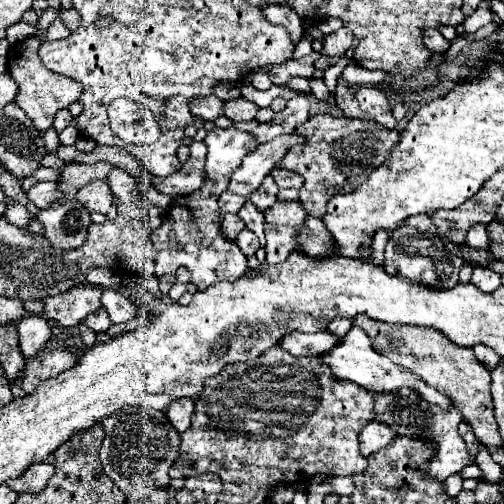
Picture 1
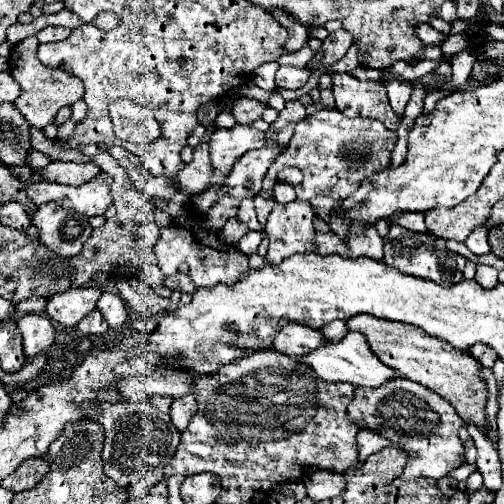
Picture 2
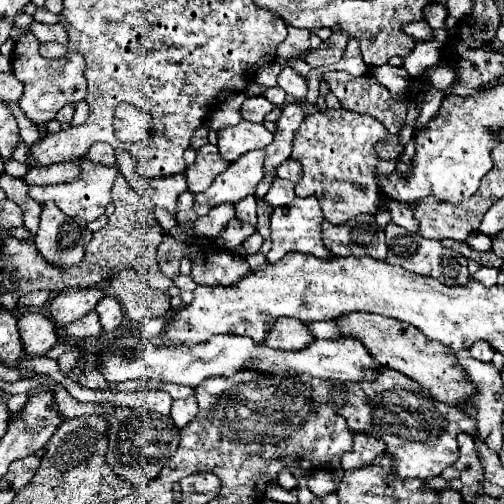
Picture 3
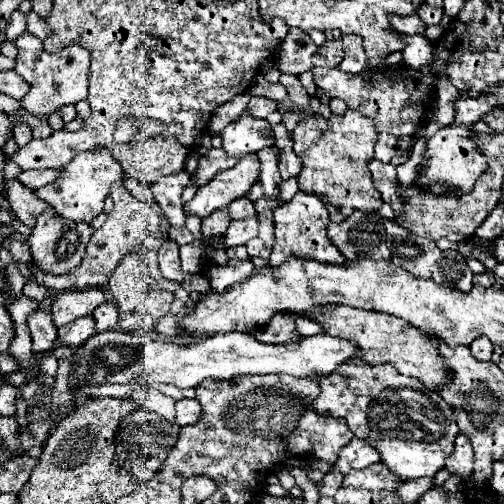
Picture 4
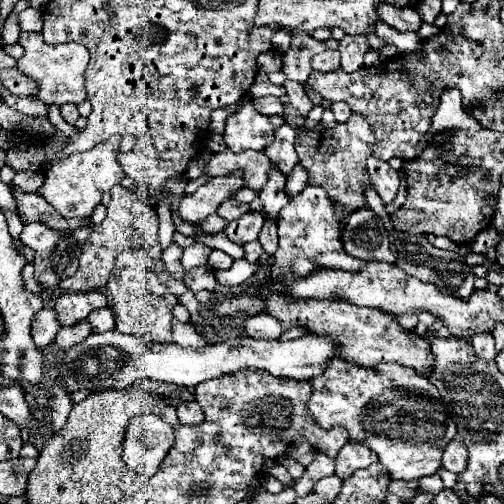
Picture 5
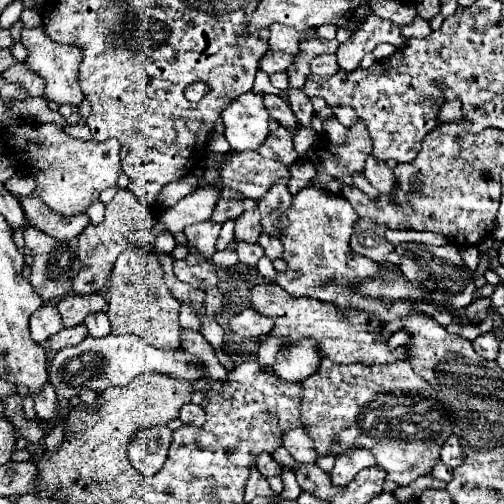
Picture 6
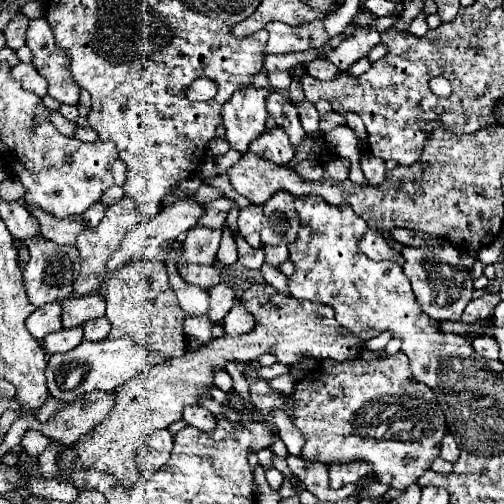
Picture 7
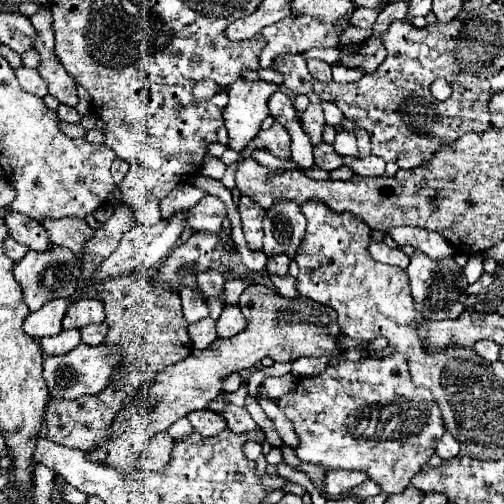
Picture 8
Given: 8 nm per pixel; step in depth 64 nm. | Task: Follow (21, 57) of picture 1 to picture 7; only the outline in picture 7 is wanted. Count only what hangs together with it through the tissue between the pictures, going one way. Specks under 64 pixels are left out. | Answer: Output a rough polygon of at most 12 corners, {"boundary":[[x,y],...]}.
{"boundary":[[46,16],[30,20],[34,68],[60,104],[78,104],[80,86]]}

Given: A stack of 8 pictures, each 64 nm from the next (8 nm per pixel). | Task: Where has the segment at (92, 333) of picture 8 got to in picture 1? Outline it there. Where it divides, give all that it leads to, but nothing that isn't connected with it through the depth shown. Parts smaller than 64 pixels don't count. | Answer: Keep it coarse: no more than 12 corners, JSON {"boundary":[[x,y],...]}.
{"boundary":[[104,290],[102,308],[112,324],[146,312],[118,290]]}

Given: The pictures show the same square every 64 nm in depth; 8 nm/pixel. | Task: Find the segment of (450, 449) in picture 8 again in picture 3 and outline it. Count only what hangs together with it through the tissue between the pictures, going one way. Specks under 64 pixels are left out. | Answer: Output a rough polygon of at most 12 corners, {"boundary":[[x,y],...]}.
{"boundary":[[458,434],[460,458],[452,464],[464,484],[462,496],[474,502],[482,492],[484,472],[474,438]]}

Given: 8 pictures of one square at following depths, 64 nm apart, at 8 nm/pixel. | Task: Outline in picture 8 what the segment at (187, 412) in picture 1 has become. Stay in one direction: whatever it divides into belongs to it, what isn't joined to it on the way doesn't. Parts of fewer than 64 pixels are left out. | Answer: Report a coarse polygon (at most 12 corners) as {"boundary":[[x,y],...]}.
{"boundary":[[210,410],[190,412],[188,420],[204,438],[226,430],[226,420]]}

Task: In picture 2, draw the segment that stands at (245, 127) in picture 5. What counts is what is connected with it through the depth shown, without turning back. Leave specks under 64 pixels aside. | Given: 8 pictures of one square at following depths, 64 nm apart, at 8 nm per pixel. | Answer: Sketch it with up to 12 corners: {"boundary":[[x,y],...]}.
{"boundary":[[236,124],[214,130],[212,184],[222,184],[232,164],[252,148],[264,148],[264,132]]}

